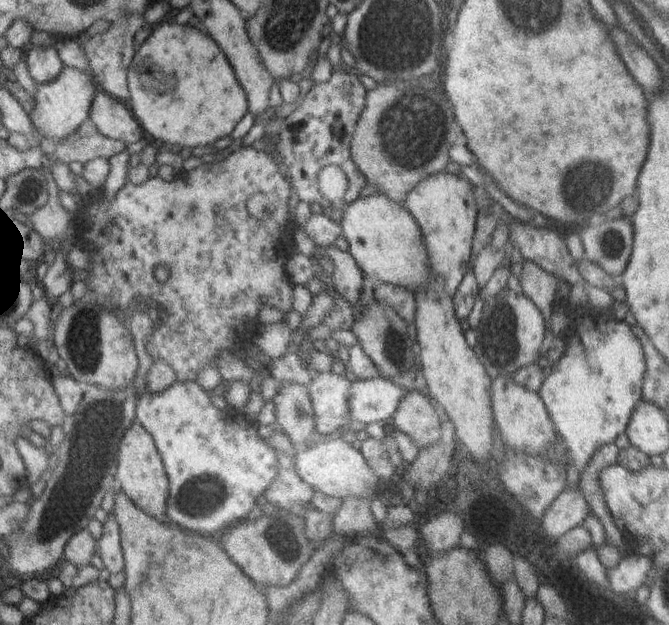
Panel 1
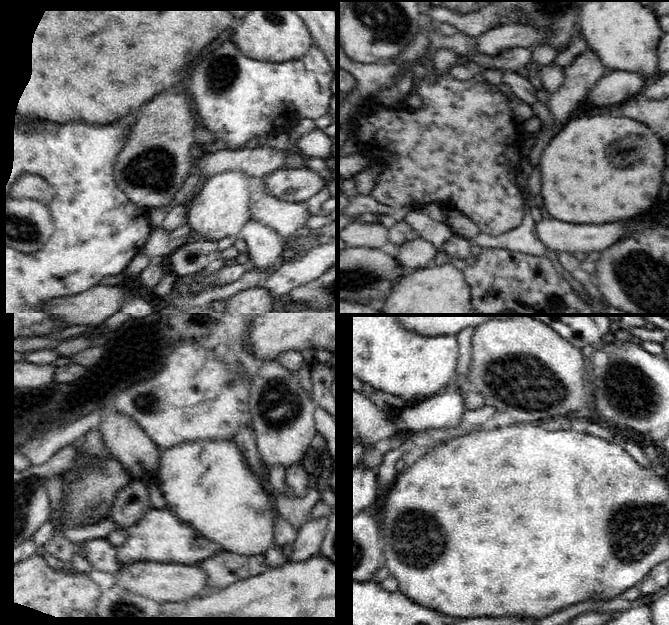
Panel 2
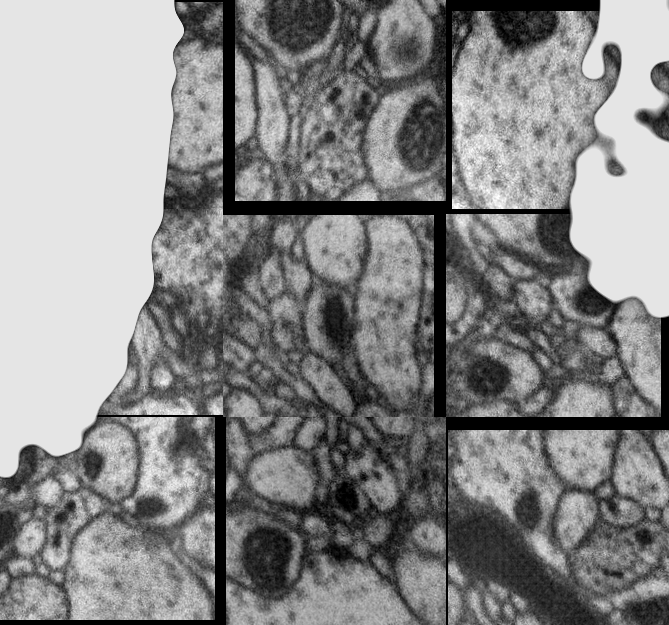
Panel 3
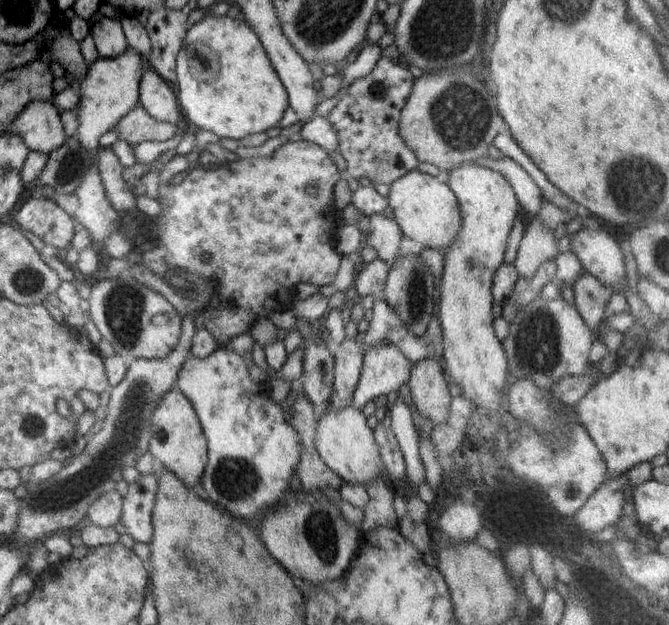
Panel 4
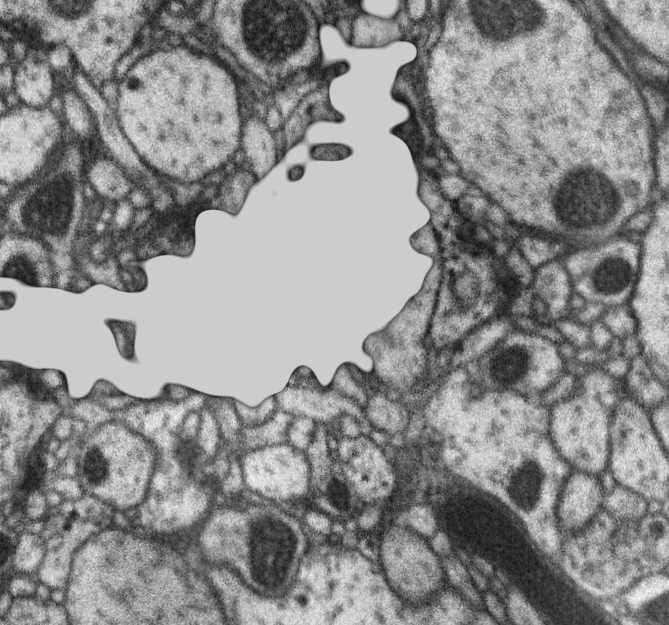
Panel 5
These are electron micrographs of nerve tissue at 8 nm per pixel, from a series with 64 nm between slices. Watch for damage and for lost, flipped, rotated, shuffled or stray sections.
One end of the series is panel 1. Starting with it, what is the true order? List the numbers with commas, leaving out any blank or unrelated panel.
1, 4, 2, 3, 5

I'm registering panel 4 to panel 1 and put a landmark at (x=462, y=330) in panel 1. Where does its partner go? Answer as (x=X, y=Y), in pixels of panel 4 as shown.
(x=493, y=313)

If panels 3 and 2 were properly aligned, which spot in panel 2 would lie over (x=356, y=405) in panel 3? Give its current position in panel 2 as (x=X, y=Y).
(x=272, y=294)

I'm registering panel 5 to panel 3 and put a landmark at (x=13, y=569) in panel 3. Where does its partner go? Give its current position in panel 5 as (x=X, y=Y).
(x=16, y=588)

